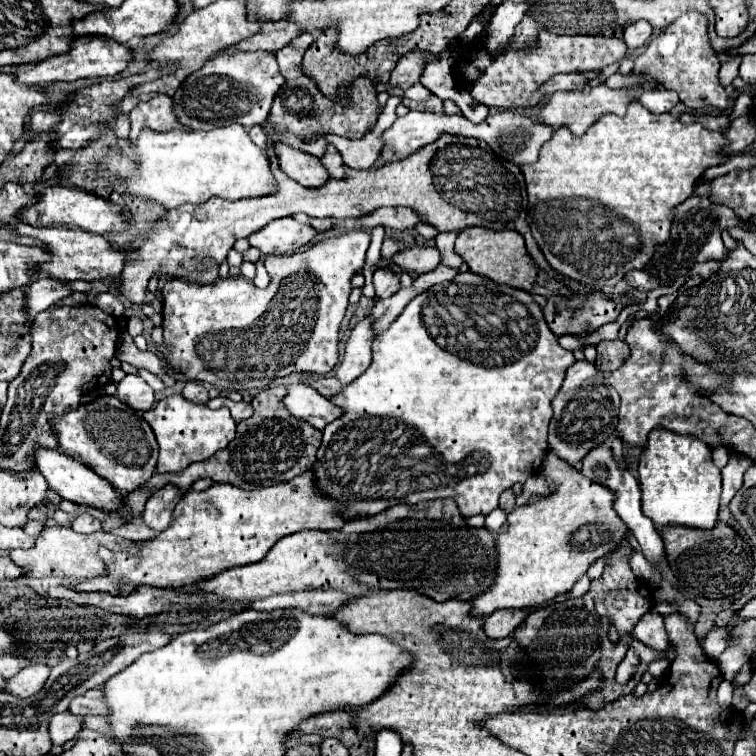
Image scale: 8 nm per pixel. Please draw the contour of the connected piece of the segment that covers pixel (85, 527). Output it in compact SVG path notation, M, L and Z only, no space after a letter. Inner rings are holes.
M84 513L84 515L78 515L78 517L72 521L72 529L78 531L78 533L94 533L94 531L102 529L102 525L100 525L100 521L98 521L96 517Z

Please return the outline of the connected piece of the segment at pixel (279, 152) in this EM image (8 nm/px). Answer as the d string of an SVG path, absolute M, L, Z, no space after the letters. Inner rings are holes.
M278 141L270 143L270 147L276 153L280 169L288 177L298 181L300 185L304 185L304 187L320 187L330 177L326 173L326 169L322 167L318 157L314 157L314 155L310 155L306 151L294 149L294 147L286 145L286 143L278 143Z

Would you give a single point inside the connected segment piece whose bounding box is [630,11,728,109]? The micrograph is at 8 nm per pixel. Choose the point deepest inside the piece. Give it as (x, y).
(681, 58)

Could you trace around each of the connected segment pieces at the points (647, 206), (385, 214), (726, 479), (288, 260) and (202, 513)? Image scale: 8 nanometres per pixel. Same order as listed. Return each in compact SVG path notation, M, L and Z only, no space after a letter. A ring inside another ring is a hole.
M632 101L626 109L626 115L624 117L618 117L618 115L602 115L596 123L592 123L588 127L588 131L582 135L582 137L574 137L566 127L560 127L558 131L554 131L552 139L548 143L544 143L544 147L540 149L540 157L536 163L532 165L520 165L522 173L524 173L524 179L526 179L526 191L528 191L528 225L532 229L532 235L538 243L538 247L542 249L546 261L562 275L570 277L570 279L576 279L584 285L590 285L590 287L598 287L598 289L610 289L614 287L628 271L632 269L642 269L648 261L650 261L650 255L654 251L654 245L658 243L664 243L670 235L670 221L672 221L672 207L676 207L678 203L682 203L684 199L692 197L692 191L694 191L694 183L696 179L704 173L706 167L712 167L712 165L718 165L724 161L724 157L718 157L718 149L726 145L726 137L722 133L714 133L714 131L708 131L704 129L700 123L690 123L690 125L684 125L678 121L678 117L670 115L670 113L664 113L664 115L652 115L646 107L642 107L640 103Z
M378 207L378 211L362 215L358 221L366 229L374 229L374 227L382 225L384 229L412 231L414 225L420 223L420 217L408 207Z
M732 455L728 465L722 469L722 493L720 497L720 505L727 506L730 499L734 497L736 489L740 489L742 483L742 475L744 471L752 465L752 461L744 455Z
M344 231L310 245L302 253L266 257L266 271L270 275L266 289L258 289L241 276L218 279L212 285L186 283L182 279L166 281L162 287L162 329L166 345L158 347L158 351L170 367L182 371L186 379L206 381L214 387L234 391L266 389L268 381L294 371L328 373L338 361L338 329L348 307L350 279L362 269L370 239L368 231Z
M312 469L292 481L254 491L214 483L206 491L188 491L178 501L170 527L160 531L154 539L140 541L136 555L98 549L104 573L96 579L74 583L72 589L78 593L102 591L110 595L128 595L142 585L178 589L224 569L256 563L266 557L278 539L290 533L304 529L340 529L344 521L340 513L336 515L334 501L326 497L320 499L316 493Z

